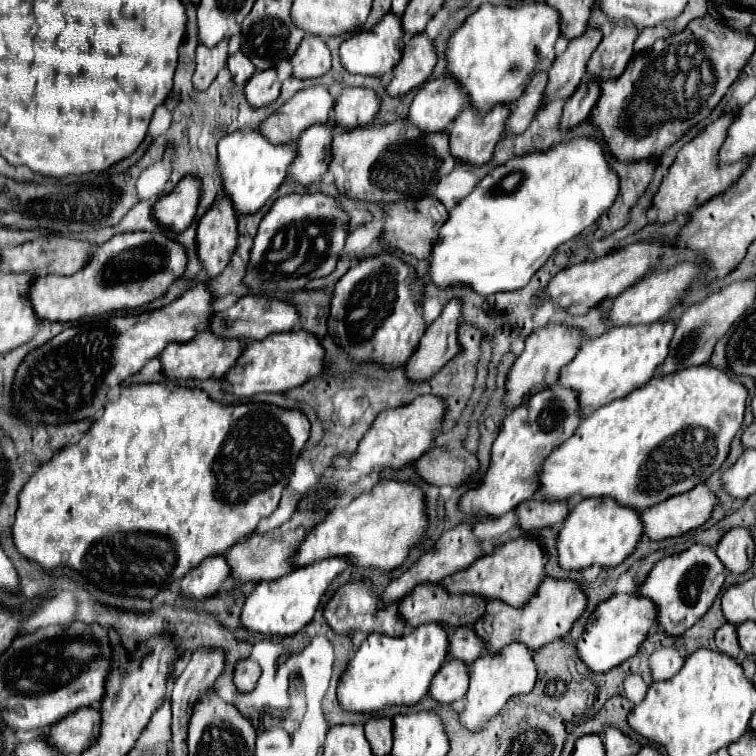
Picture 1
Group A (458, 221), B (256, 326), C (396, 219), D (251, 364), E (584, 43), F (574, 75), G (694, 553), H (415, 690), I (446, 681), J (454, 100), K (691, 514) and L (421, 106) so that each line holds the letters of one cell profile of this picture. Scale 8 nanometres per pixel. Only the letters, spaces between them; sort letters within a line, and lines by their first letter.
A
B
C
D
E F
G
H
I
J L
K

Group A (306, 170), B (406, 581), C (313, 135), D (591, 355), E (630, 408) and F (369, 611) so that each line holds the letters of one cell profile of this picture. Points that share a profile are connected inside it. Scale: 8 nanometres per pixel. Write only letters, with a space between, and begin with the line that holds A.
A C
B
D
E
F

